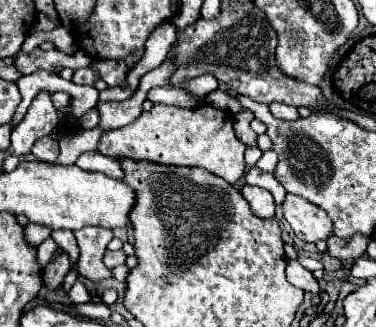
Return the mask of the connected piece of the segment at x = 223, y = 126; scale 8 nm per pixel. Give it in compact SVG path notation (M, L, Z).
M155 104L153 110L143 112L135 122L117 130L103 132L97 150L113 160L131 158L135 162L145 160L163 166L205 168L229 184L235 184L245 174L245 146L233 132L233 114L217 110L209 104L199 108Z

